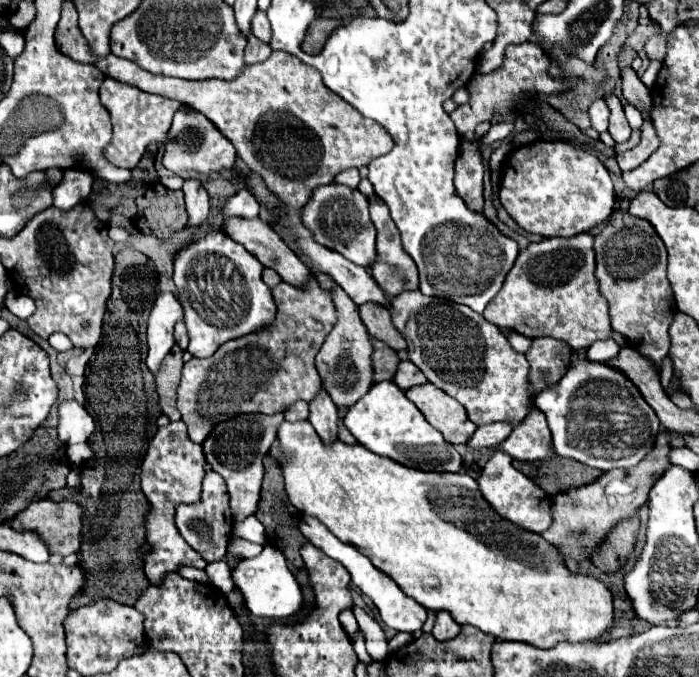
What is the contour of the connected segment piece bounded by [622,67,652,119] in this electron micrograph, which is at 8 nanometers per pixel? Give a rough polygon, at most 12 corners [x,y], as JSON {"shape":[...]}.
{"shape":[[622,67],[622,93],[644,119],[652,109],[650,89],[632,67]]}

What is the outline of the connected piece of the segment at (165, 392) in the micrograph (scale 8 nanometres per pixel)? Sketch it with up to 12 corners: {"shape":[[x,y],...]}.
{"shape":[[178,345],[164,357],[156,373],[162,413],[178,421],[176,389],[182,373]]}

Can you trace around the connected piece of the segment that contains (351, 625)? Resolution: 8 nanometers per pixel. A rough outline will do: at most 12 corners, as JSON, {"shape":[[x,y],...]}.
{"shape":[[349,609],[339,615],[348,635],[359,628],[353,612]]}

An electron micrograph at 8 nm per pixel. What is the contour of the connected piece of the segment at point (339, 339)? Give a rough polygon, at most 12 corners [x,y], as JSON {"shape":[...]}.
{"shape":[[332,287],[338,321],[316,355],[322,385],[350,407],[372,385],[372,345],[354,301]]}

